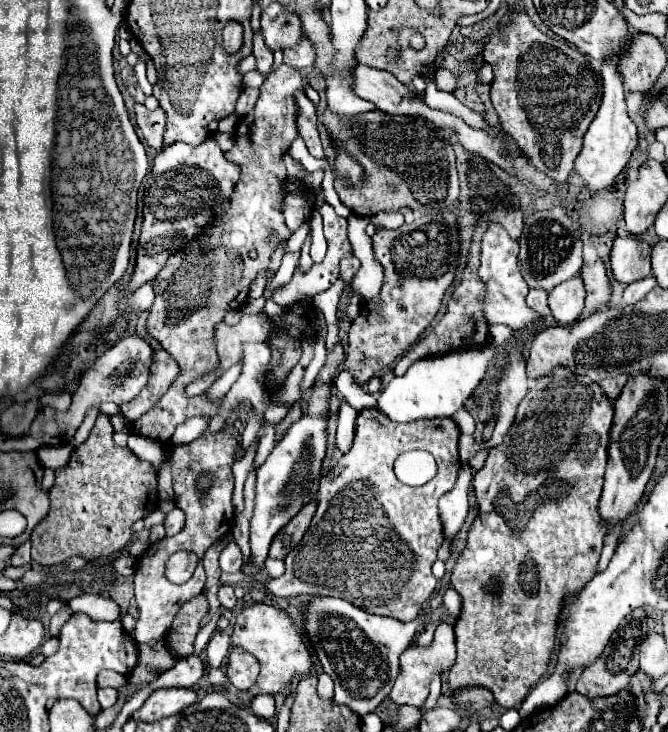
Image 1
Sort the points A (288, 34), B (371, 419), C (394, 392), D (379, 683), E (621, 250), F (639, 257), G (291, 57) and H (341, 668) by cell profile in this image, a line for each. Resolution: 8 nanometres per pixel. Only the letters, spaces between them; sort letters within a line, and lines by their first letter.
A
B
C
D H
E F
G

